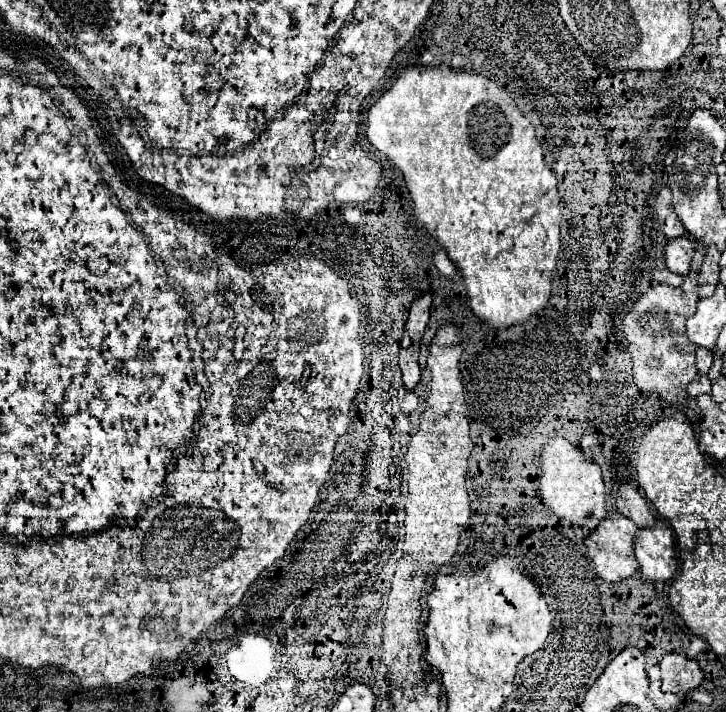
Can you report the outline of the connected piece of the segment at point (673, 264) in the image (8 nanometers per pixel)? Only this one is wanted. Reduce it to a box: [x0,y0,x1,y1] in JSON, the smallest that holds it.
[664,236,694,276]

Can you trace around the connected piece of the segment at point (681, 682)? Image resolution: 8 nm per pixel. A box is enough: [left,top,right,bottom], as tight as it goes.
[660,654,704,694]

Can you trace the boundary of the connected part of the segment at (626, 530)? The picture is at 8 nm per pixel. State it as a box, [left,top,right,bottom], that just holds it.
[584,516,638,582]

